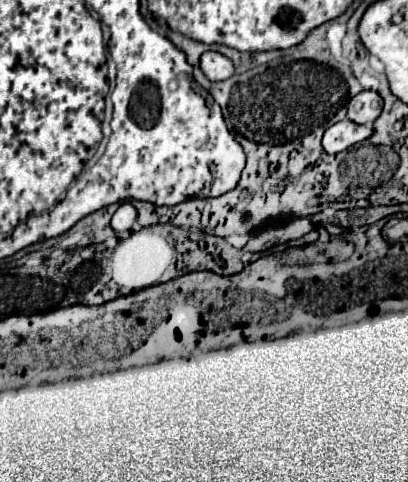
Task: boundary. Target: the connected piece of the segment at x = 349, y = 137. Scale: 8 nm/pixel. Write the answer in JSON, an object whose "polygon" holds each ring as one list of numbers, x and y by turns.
{"polygon":[[343,119,329,127,323,135,323,149,327,153,341,153,373,135,373,129,367,125,357,125,351,119]]}

